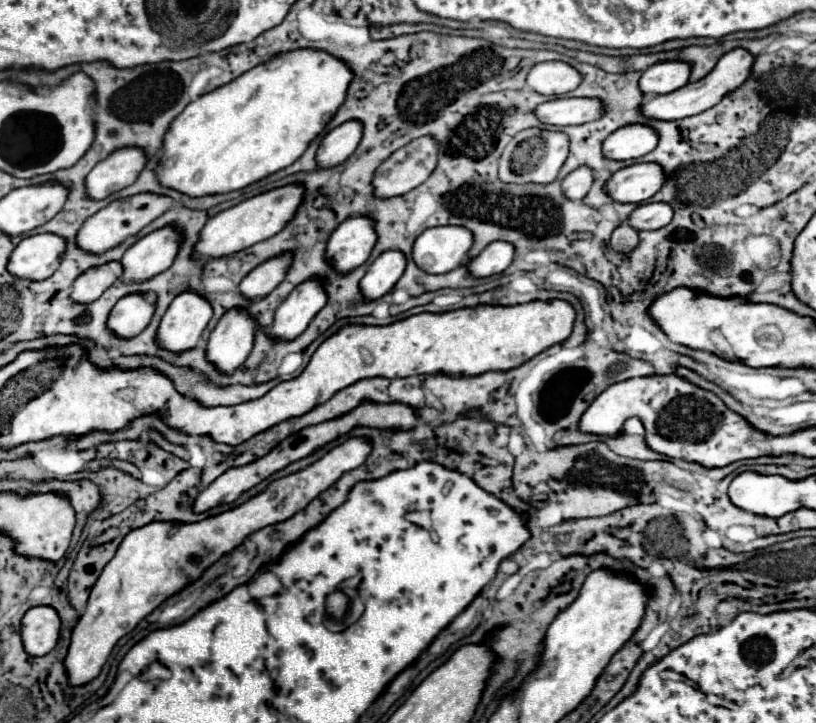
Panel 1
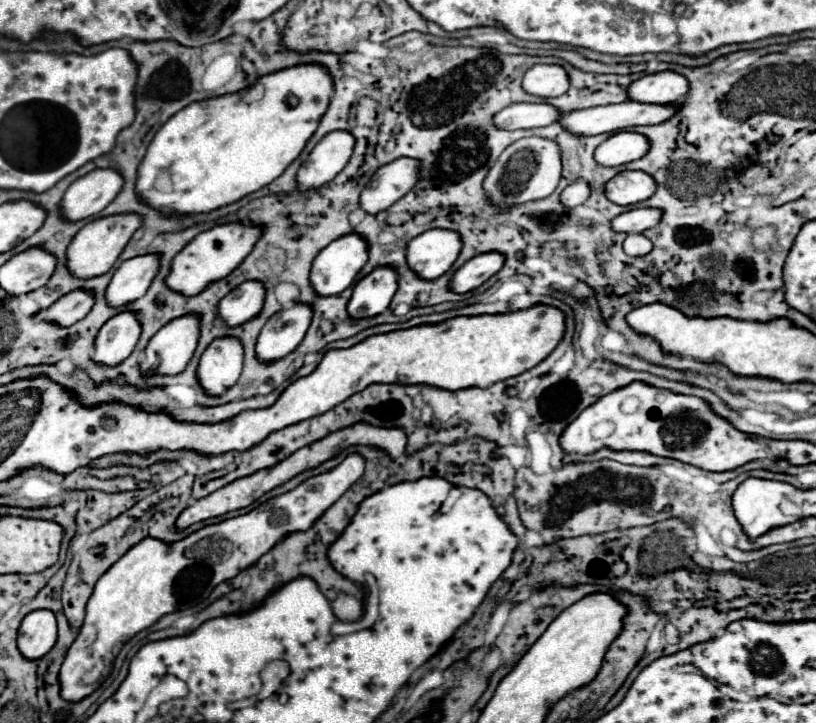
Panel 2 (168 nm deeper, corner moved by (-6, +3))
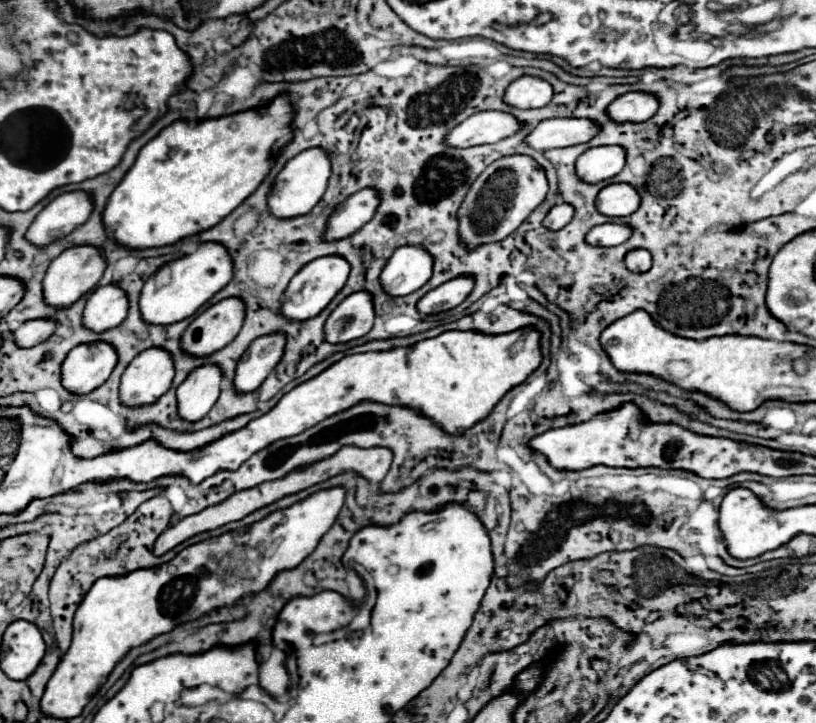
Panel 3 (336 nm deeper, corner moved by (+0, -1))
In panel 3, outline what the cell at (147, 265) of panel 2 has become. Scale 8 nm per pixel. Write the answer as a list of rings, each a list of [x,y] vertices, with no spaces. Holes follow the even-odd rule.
[[[116,285],[98,287],[86,301],[82,323],[94,333],[104,333],[118,327],[126,319],[128,299],[122,289]]]

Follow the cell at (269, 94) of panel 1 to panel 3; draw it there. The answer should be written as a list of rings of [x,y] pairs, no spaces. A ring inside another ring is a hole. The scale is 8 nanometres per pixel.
[[[288,95],[276,97],[264,109],[250,109],[220,119],[202,121],[174,121],[162,129],[158,137],[142,147],[134,167],[124,175],[122,183],[112,191],[104,211],[102,225],[106,235],[124,249],[150,249],[174,245],[184,237],[198,235],[218,225],[230,215],[268,175],[278,151],[292,141],[292,103]]]

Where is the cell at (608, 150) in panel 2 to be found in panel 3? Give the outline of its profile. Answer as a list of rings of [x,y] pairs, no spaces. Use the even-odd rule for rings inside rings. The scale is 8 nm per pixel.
[[[618,145],[592,147],[576,159],[576,175],[584,183],[600,183],[618,175],[624,167],[626,153]]]

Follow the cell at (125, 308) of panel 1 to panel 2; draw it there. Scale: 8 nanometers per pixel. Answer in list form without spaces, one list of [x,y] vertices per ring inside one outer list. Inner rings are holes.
[[[124,311],[108,319],[100,329],[94,343],[94,361],[104,365],[118,365],[124,361],[136,347],[140,339],[140,319],[132,311]]]

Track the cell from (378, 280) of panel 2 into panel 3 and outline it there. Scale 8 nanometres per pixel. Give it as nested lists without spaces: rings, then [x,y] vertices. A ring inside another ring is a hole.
[[[354,293],[346,297],[326,319],[324,339],[332,345],[348,343],[364,337],[374,323],[374,307],[370,293]]]

